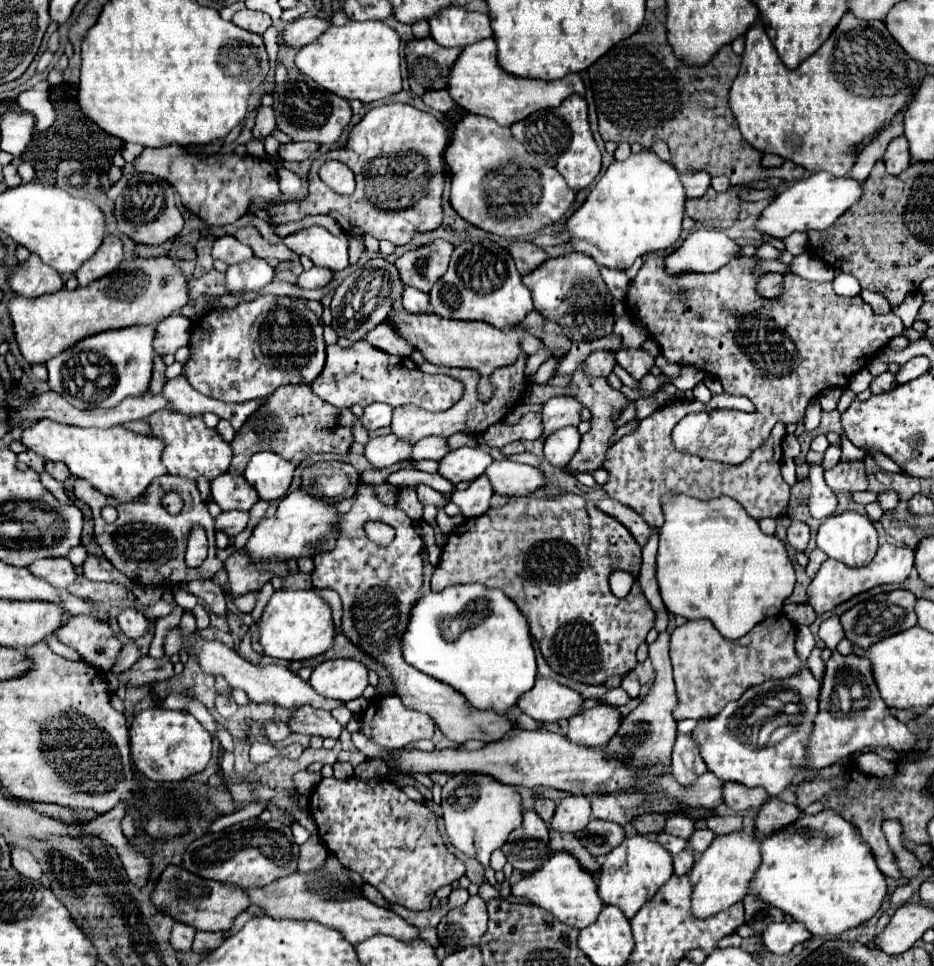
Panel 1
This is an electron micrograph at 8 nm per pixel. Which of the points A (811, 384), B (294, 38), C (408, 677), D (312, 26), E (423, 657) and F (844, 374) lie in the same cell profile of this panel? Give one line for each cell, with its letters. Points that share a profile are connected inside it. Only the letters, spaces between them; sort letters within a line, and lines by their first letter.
A F
B D
C
E

